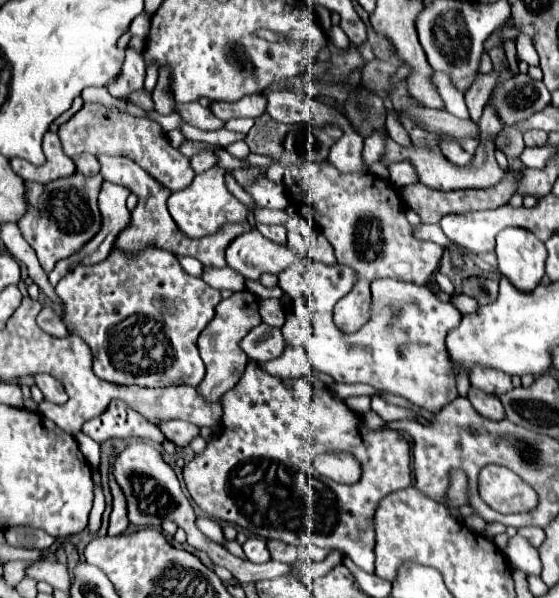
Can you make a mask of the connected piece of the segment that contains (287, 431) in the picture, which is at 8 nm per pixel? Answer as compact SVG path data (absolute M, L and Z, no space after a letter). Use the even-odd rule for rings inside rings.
M256 361L248 363L238 385L222 395L221 406L220 437L208 443L206 451L183 468L184 483L194 503L212 519L236 523L262 539L280 539L296 547L318 545L322 549L340 549L360 569L374 573L372 515L378 501L392 491L412 485L410 445L404 435L390 429L370 431L362 417L350 411L342 399L332 397L320 379L312 375L280 379L264 371ZM324 451L346 451L356 457L362 467L360 481L354 485L342 485L322 477L314 469L312 459Z

